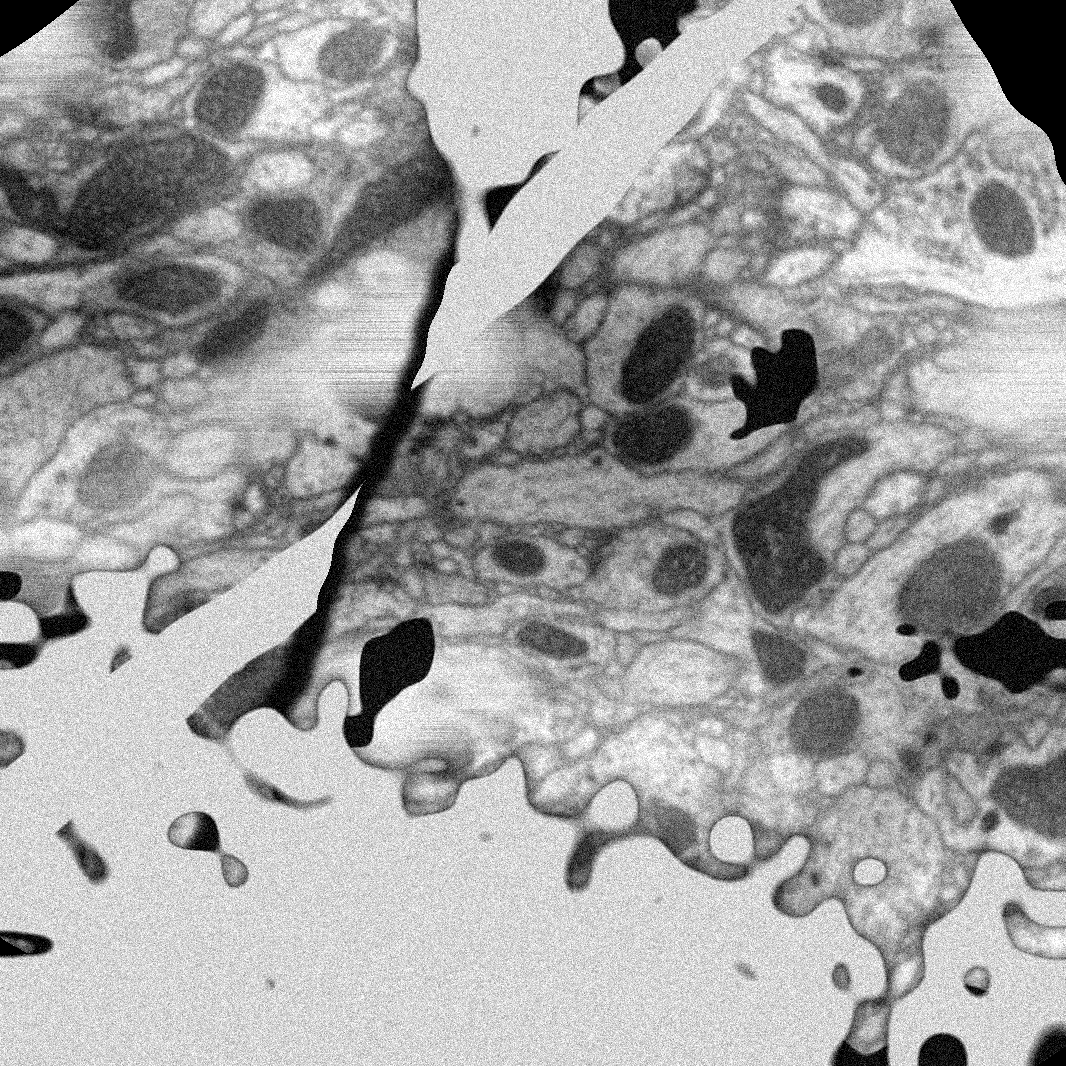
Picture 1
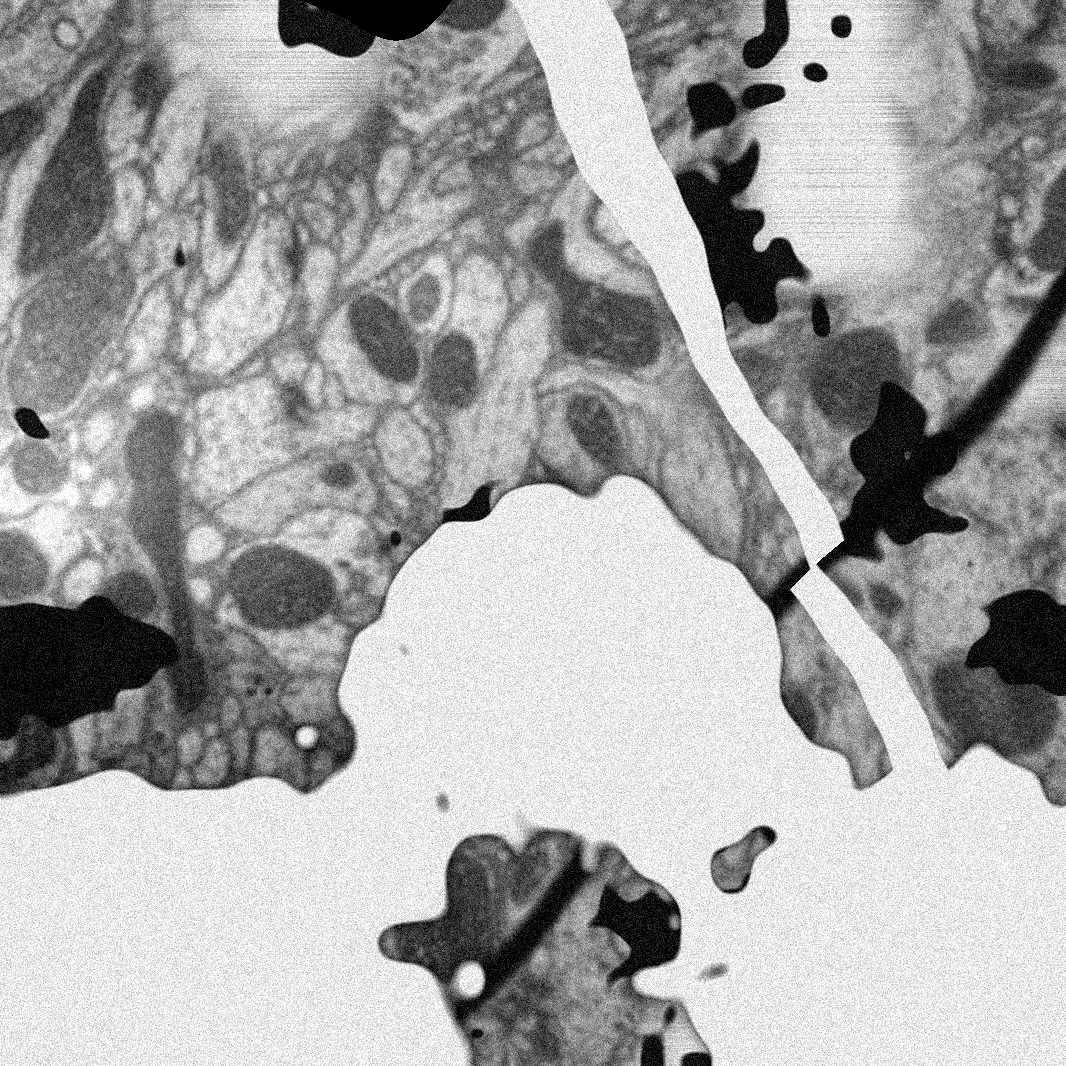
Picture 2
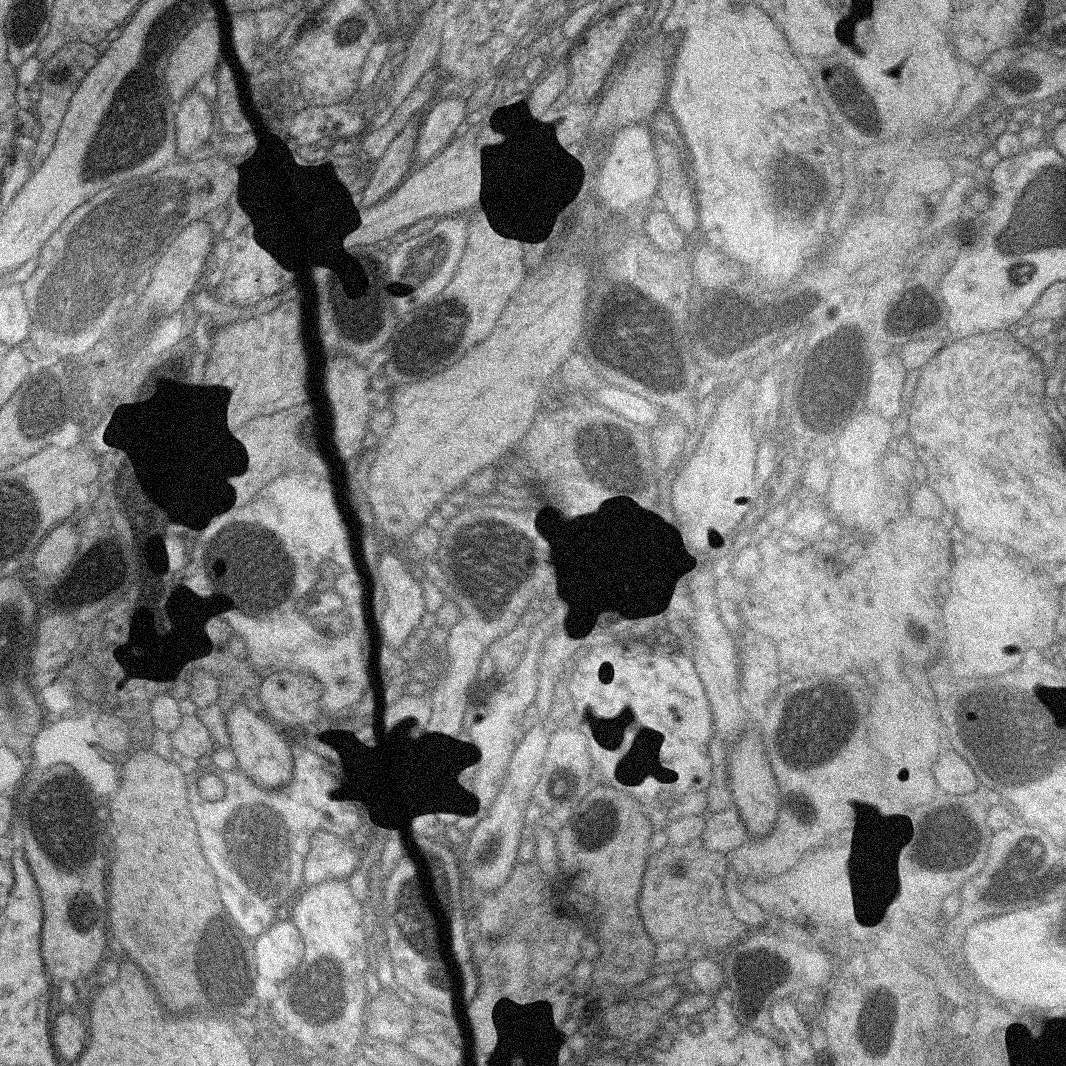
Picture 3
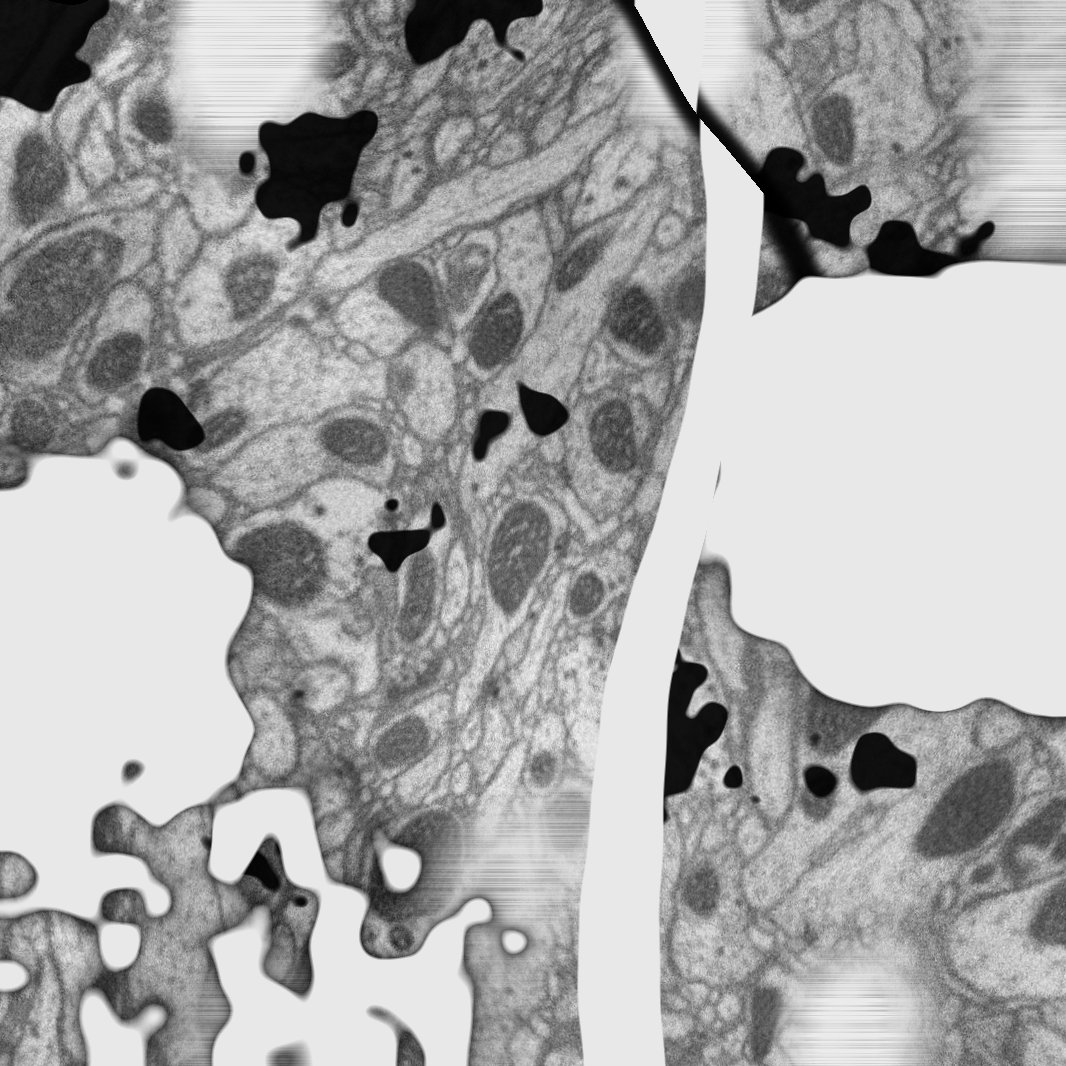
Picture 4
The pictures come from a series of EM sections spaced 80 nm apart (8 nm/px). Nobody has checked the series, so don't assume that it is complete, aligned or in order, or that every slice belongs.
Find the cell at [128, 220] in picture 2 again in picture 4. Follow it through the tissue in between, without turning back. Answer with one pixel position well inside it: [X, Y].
[97, 159]

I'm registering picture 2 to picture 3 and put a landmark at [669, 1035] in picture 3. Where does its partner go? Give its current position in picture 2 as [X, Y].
[630, 1055]

